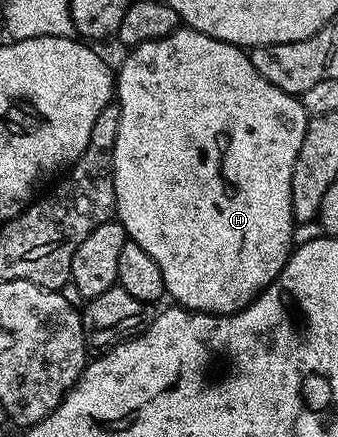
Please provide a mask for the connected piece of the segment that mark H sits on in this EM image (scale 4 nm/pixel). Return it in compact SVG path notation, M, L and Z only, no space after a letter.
M179 28L160 40L152 40L151 42L145 42L133 47L127 54L130 55L123 60L122 67L117 67L116 70L116 101L120 108L120 132L116 136L116 148L114 149L114 187L116 188L117 221L121 222L122 227L126 229L127 239L140 244L140 248L144 248L144 252L148 252L148 256L152 256L152 260L156 260L156 265L158 265L160 273L164 276L166 294L169 297L174 297L173 301L181 306L183 310L196 310L200 314L221 314L223 316L240 312L248 304L252 304L255 298L267 286L273 284L276 276L284 268L284 264L290 259L292 247L295 245L294 227L296 223L294 221L294 213L292 212L292 168L296 168L296 156L300 156L300 143L304 141L304 132L306 131L308 121L306 110L302 107L301 97L276 88L276 84L268 84L268 80L264 80L264 76L260 76L260 72L256 72L256 68L252 68L250 55L243 47L221 42L212 36L200 33L198 30Z

